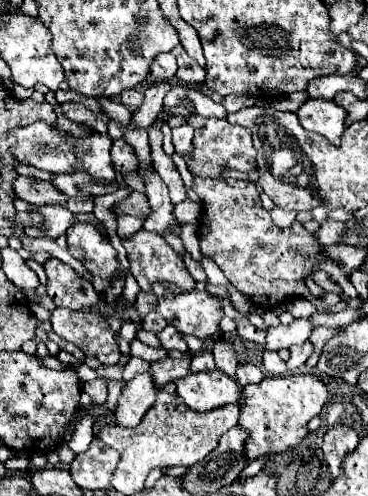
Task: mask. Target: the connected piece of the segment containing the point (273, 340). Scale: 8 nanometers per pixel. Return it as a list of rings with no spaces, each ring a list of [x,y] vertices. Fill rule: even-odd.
[[[294,319],[292,325],[278,325],[268,327],[264,349],[278,351],[288,349],[290,345],[302,345],[312,333],[312,325],[308,319]]]

